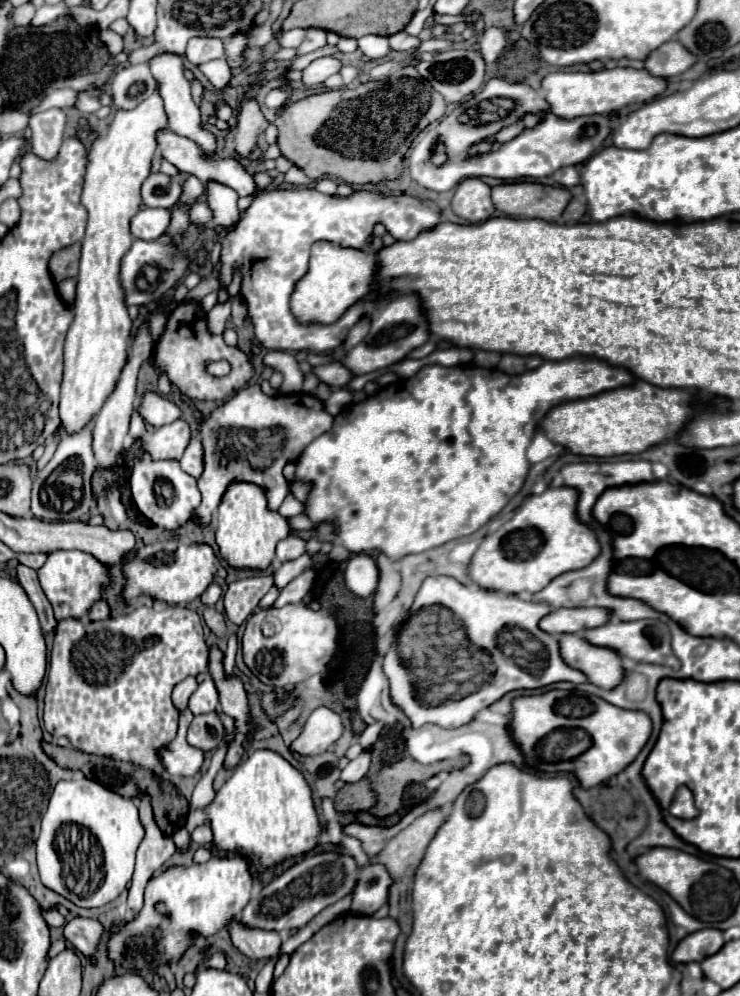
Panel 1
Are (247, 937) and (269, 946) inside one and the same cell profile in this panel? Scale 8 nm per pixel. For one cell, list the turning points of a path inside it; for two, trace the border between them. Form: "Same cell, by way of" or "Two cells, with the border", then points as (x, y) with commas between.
Same cell, by way of (264, 952)

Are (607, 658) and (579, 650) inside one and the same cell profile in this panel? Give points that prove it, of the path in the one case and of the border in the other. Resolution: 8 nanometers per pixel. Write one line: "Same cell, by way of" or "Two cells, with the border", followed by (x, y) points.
Same cell, by way of (592, 658)

